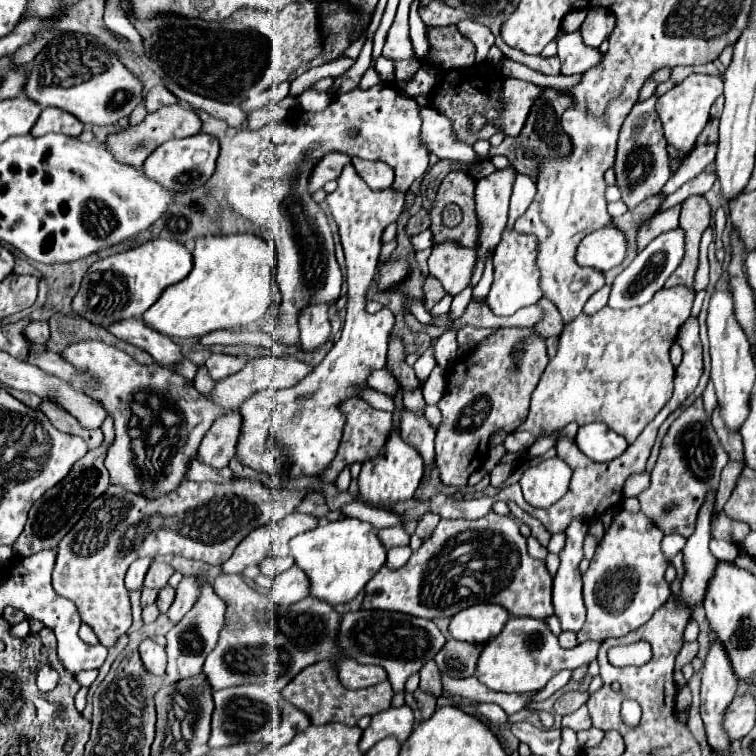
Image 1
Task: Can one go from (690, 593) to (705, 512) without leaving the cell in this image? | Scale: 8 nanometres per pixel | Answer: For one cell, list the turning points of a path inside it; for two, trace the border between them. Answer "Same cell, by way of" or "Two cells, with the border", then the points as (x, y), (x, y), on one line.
Same cell, by way of (701, 553)

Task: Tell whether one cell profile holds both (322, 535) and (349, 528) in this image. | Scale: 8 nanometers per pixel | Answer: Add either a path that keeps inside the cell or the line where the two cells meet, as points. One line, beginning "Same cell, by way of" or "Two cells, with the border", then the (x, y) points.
Same cell, by way of (335, 529)

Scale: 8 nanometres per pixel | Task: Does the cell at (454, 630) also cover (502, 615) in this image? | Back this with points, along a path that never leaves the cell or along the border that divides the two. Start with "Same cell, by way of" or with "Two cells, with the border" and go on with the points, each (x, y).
Same cell, by way of (487, 623)

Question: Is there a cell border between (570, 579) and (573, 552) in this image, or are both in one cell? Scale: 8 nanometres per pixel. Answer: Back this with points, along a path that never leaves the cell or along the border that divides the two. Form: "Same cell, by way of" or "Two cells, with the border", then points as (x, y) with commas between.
Same cell, by way of (566, 562)

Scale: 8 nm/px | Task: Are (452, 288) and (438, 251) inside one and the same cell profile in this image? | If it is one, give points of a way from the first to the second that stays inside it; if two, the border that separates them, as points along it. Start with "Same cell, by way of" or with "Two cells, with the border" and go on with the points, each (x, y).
Same cell, by way of (444, 278)

